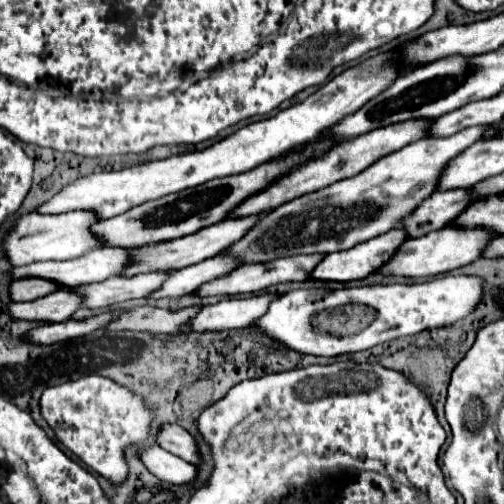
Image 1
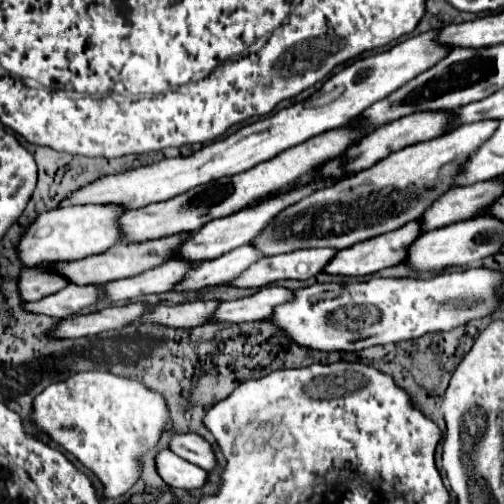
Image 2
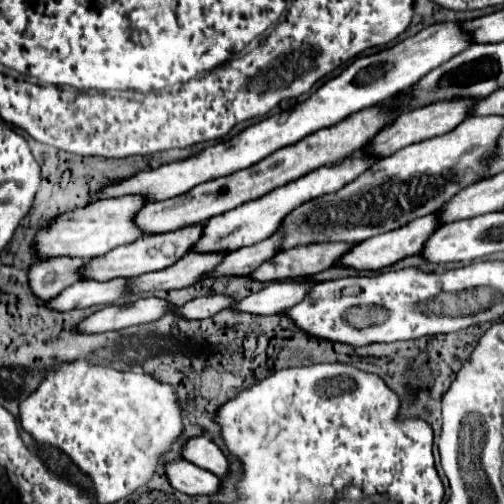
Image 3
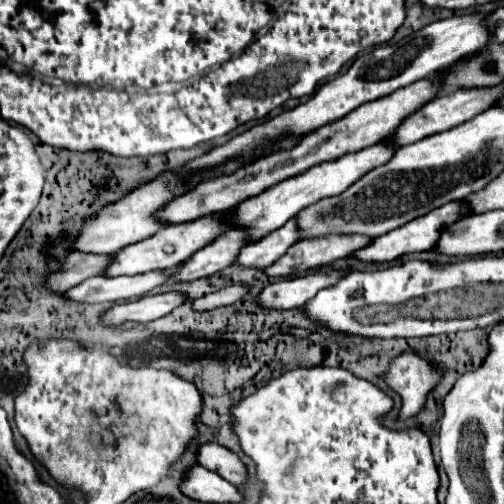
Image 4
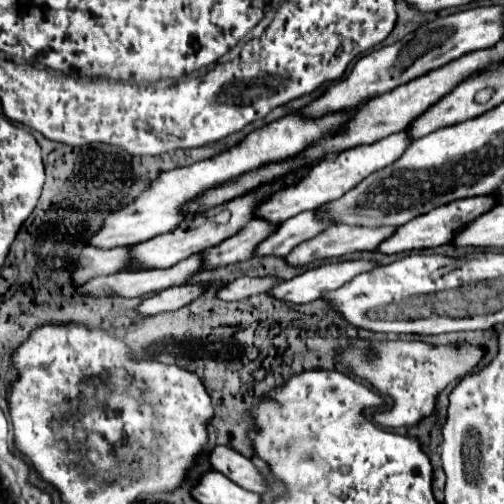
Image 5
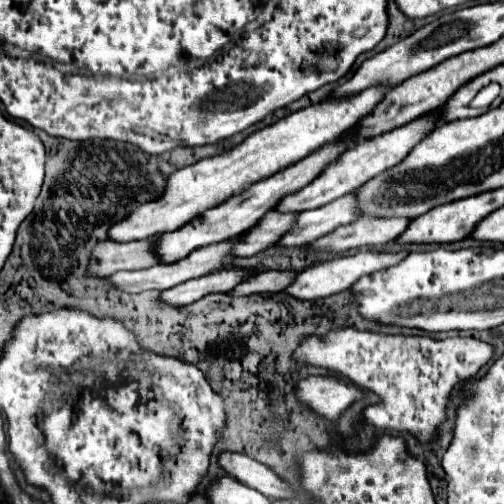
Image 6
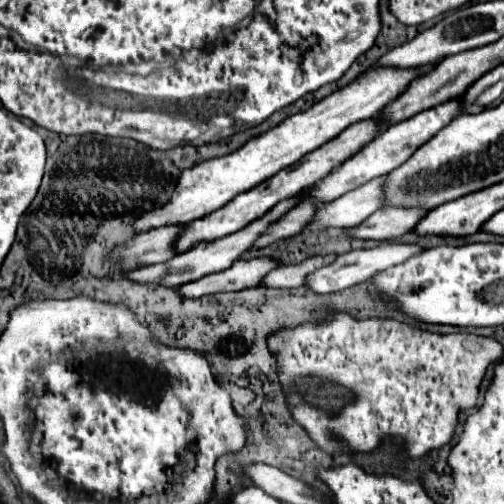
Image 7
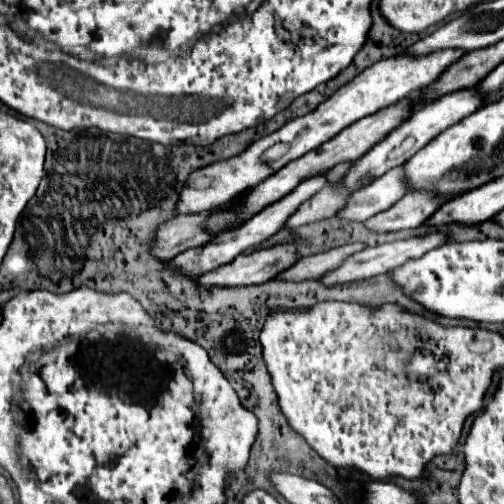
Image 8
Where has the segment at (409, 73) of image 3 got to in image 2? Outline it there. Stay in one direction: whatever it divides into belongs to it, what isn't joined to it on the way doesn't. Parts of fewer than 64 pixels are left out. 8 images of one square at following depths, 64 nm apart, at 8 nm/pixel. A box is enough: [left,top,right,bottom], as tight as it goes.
[60,30,450,210]

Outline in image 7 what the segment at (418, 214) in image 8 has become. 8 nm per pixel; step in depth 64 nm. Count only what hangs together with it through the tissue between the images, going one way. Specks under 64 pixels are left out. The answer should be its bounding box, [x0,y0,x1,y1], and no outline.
[346,208,424,242]

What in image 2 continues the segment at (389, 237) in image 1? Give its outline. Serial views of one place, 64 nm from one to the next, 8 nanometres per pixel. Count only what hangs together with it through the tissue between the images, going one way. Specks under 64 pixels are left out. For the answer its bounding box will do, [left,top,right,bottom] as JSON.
[322,220,420,276]

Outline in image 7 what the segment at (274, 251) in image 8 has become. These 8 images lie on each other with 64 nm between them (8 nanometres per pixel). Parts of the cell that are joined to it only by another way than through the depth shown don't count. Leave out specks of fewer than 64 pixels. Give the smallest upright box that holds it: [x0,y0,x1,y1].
[178,258,278,298]

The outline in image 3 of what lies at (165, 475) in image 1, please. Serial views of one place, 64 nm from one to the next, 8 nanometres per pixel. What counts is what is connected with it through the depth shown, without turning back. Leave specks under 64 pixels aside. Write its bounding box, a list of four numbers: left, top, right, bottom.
[164,458,220,496]

